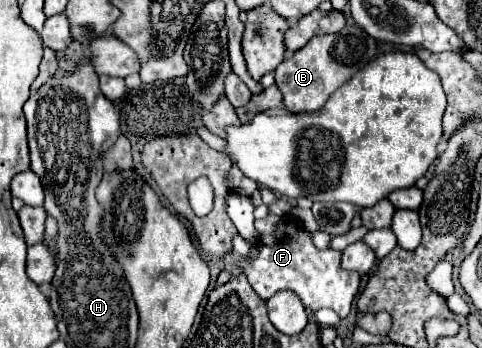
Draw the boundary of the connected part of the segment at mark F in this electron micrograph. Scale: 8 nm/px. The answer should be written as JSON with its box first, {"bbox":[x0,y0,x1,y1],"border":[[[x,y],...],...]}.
{"bbox":[241,215,359,319],"border":[[[283,215],[273,233],[259,237],[257,251],[255,259],[245,259],[241,263],[241,271],[247,275],[251,287],[261,299],[267,301],[277,291],[291,289],[311,311],[329,307],[341,319],[349,315],[353,297],[359,291],[359,273],[341,269],[341,251],[319,251],[311,241],[311,233],[305,231],[295,219],[287,219]]]}

